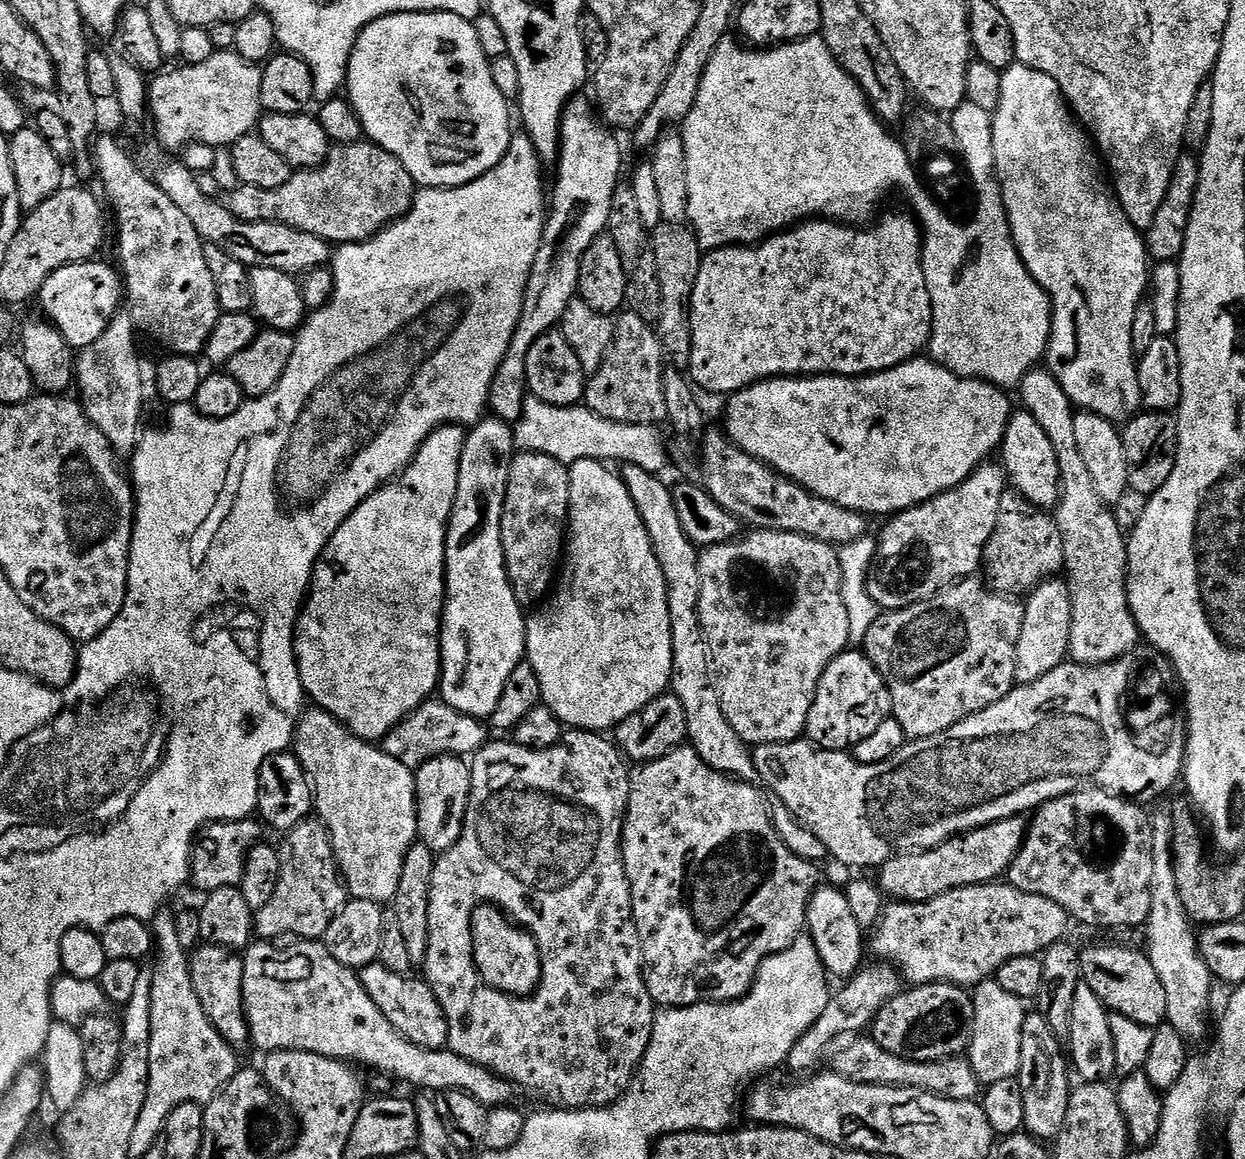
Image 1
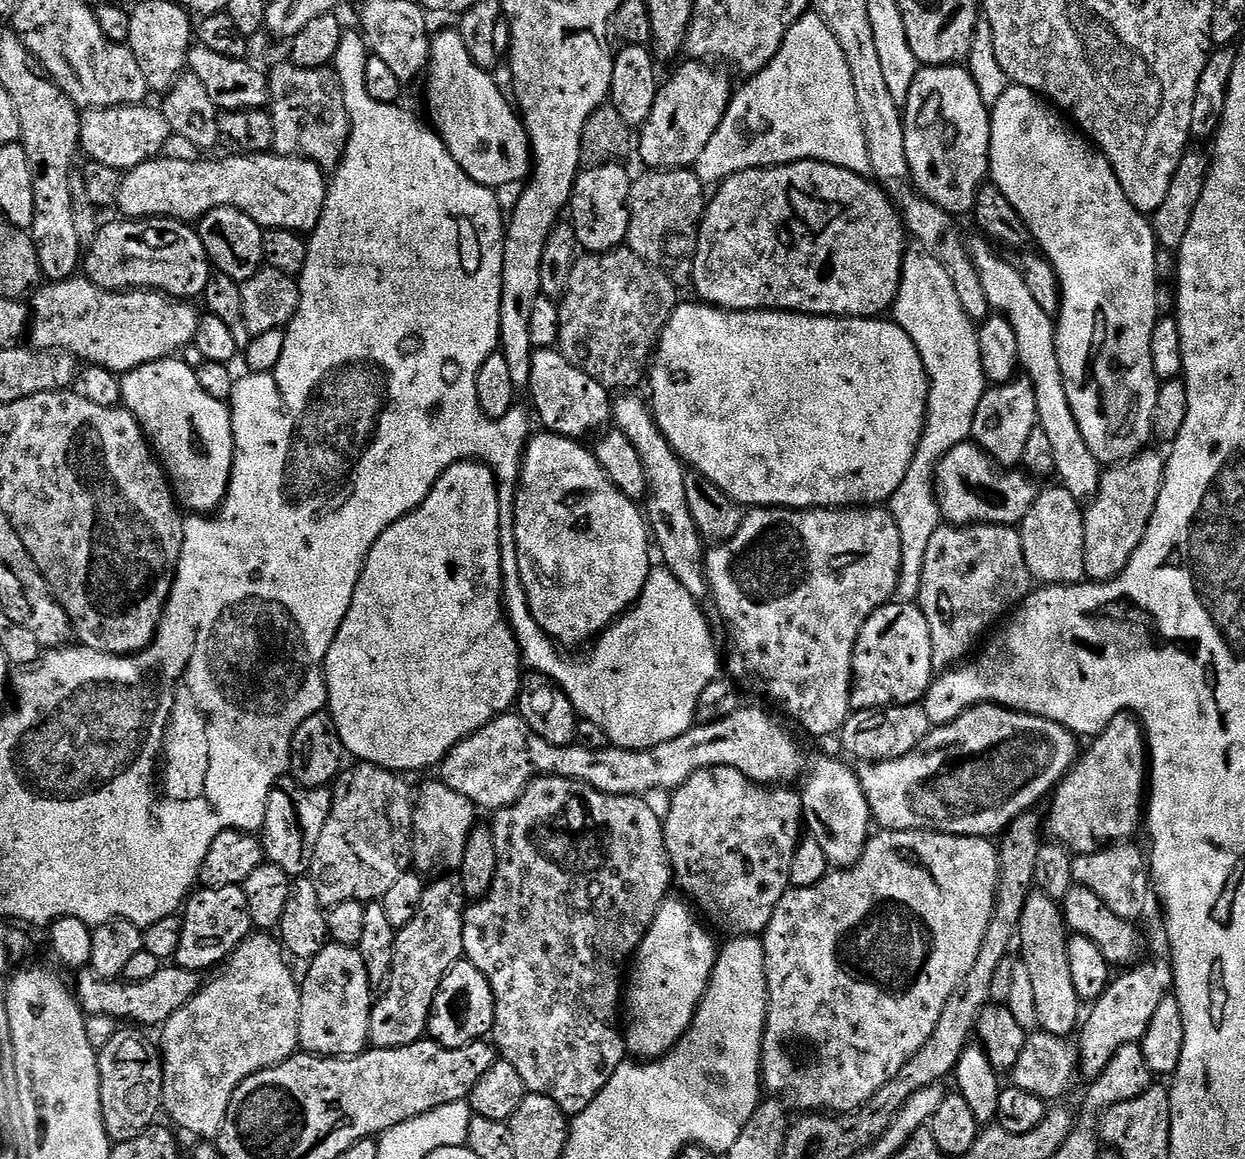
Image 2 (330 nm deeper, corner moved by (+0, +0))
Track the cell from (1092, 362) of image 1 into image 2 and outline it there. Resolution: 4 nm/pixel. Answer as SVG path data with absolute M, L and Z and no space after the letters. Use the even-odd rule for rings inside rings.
M1010 86L999 98L996 105L990 108L992 122L992 141L990 142L990 180L1006 194L1010 206L1018 210L1018 214L1028 227L1031 239L1037 244L1043 258L1056 271L1060 282L1060 308L1056 320L1056 349L1058 350L1058 366L1062 366L1062 378L1066 382L1066 398L1070 398L1070 410L1074 410L1074 418L1078 418L1078 430L1082 430L1082 438L1086 438L1086 446L1090 446L1090 454L1101 466L1119 466L1145 451L1147 440L1153 439L1152 421L1161 381L1157 379L1154 359L1151 357L1151 339L1154 328L1161 315L1160 296L1156 293L1156 252L1158 241L1152 233L1152 225L1145 213L1133 206L1126 198L1122 186L1118 182L1116 172L1107 156L1089 142L1049 101L1041 98L1029 88Z

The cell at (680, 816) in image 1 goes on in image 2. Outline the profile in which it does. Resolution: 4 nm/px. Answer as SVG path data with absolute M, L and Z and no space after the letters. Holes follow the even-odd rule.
M701 766L701 768L698 769L698 771L693 773L693 775L690 777L688 781L686 781L686 783L681 784L679 788L675 789L673 796L676 796L676 797L673 798L672 805L670 805L668 808L668 816L666 812L666 815L663 817L664 845L666 846L666 850L668 851L668 857L670 857L672 860L672 871L674 873L675 883L678 885L678 888L680 884L681 890L685 892L685 894L683 893L685 897L692 896L693 901L691 900L691 903L695 905L695 907L699 909L701 913L703 913L702 911L704 911L705 914L708 915L709 918L712 919L714 923L721 924L721 926L724 928L729 928L729 930L732 931L731 935L733 937L737 937L737 936L759 937L761 934L763 934L765 930L768 929L768 923L770 922L770 918L774 918L774 910L778 906L778 902L782 902L782 898L784 897L785 892L789 891L790 885L792 884L792 863L794 862L794 854L796 853L797 843L801 839L801 836L802 836L802 833L800 833L800 824L802 828L802 821L804 820L804 808L800 804L800 797L799 795L797 795L795 791L771 792L770 789L771 787L761 786L757 784L756 781L749 780L747 776L743 776L743 774L740 771L738 771L736 768L725 768L723 766Z

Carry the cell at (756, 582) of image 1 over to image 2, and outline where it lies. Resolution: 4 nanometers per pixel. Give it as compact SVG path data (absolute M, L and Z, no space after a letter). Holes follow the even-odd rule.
M756 506L744 516L738 534L707 549L704 570L708 577L711 603L716 603L728 632L732 635L732 648L740 664L752 676L764 683L764 688L793 716L812 736L832 736L841 731L848 721L852 708L852 659L856 657L856 643L864 623L875 612L896 596L896 587L902 566L902 538L891 512L884 506L857 506L855 508L781 508L779 506Z

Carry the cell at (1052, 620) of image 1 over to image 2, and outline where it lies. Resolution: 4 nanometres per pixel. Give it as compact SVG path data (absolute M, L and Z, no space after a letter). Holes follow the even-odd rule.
M1062 486L1048 488L1037 495L1034 506L1030 506L1030 514L1026 514L1023 524L1019 525L1018 531L1022 550L1026 558L1026 566L1030 570L1033 581L1041 585L1050 584L1079 584L1085 579L1084 575L1084 508L1081 501L1070 494Z

